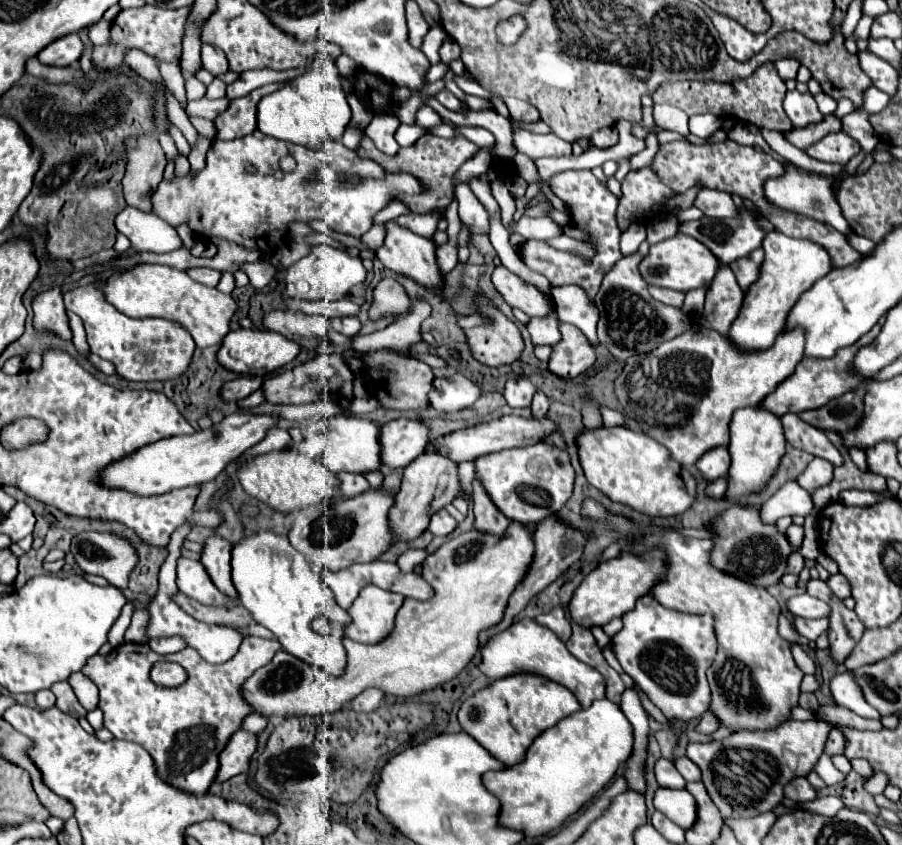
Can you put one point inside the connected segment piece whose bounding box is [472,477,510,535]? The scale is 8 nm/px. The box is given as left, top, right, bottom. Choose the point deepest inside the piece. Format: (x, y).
(489, 518)

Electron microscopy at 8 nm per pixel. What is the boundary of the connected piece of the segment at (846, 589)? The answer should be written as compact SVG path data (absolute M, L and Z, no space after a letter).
M832 575L830 579L828 579L828 585L830 585L830 589L840 597L840 599L846 599L846 597L850 597L850 583L848 583L848 579L844 577L844 575Z

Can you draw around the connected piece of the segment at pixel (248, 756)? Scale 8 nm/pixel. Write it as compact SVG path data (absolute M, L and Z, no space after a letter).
M240 729L236 735L232 735L232 739L228 741L228 749L220 753L220 771L218 771L216 783L248 771L256 749L258 749L256 733L248 733Z

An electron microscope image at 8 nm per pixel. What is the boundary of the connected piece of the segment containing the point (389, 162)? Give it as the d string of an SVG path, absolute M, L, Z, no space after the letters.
M452 127L454 129L454 139L442 139L442 137L434 137L434 135L424 135L416 141L416 145L412 147L404 147L398 151L398 155L390 157L390 155L384 155L382 151L378 151L374 147L374 143L362 135L362 141L360 141L360 147L356 149L356 153L360 157L366 157L366 159L372 159L376 161L384 171L390 171L390 173L410 173L414 175L420 183L424 183L424 193L422 195L396 195L394 201L402 201L412 213L420 213L420 215L426 215L430 211L434 211L436 207L448 207L452 203L452 175L456 173L456 169L462 165L466 160L473 157L480 151L480 147L476 143L472 143L460 133L458 127Z

